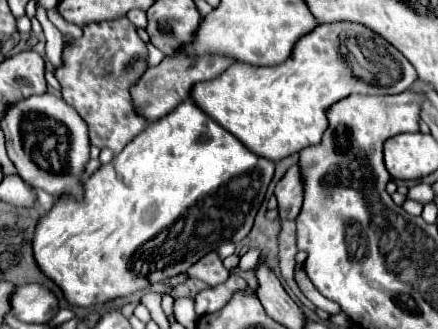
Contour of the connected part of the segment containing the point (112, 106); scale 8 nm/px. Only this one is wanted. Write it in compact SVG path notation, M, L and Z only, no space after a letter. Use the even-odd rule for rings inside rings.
M127 18L113 22L91 22L83 26L83 38L75 40L73 46L63 50L65 66L55 72L63 88L63 98L85 118L89 128L91 144L97 148L109 146L115 154L123 150L145 126L147 122L135 114L129 86L145 72L145 42L137 36L135 26ZM135 54L141 54L141 60L135 62L131 70L127 64Z

